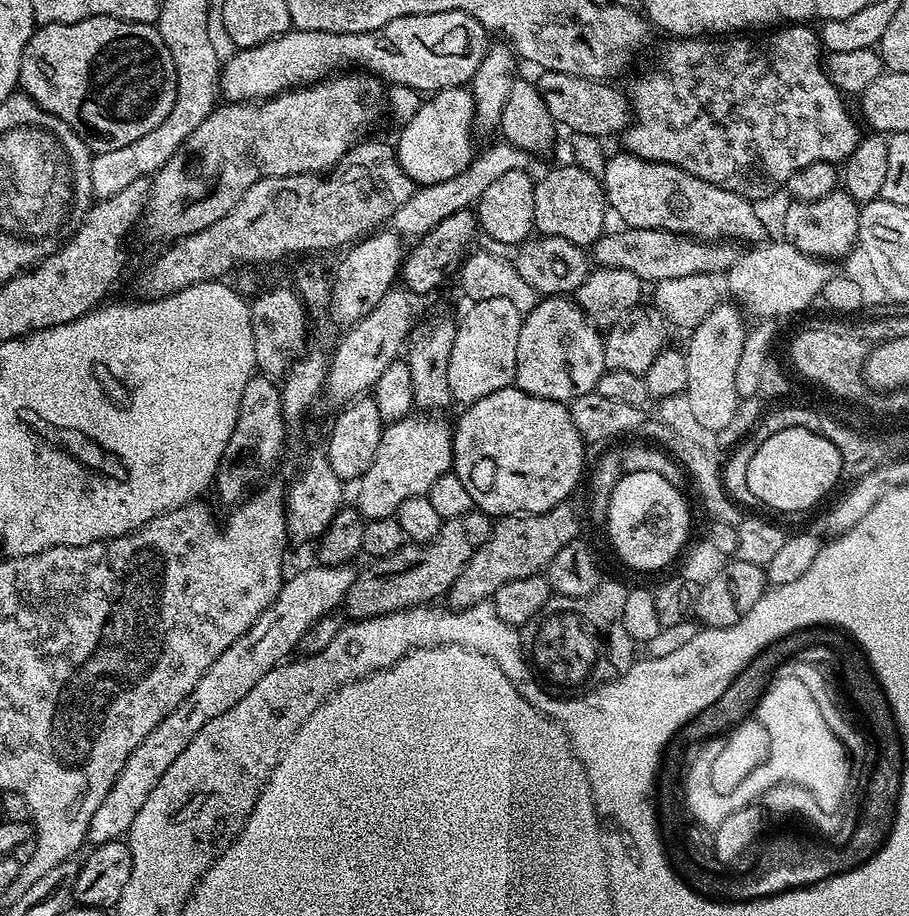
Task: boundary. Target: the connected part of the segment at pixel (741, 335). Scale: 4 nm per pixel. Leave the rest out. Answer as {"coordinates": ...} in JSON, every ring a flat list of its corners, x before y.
{"coordinates":[[717,303,710,314,702,318,697,328,691,329,689,336,692,337,686,347,686,394,690,398,690,407,694,409,698,423,714,433,728,425,740,404,741,398,735,389,734,378,737,377,738,358,741,357,742,346,750,329,748,324,744,325,745,313,735,303,724,303]]}

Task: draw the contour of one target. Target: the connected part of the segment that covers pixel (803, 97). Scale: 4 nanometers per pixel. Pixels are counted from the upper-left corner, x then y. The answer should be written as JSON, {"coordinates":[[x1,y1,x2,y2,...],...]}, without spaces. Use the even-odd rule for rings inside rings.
{"coordinates":[[792,22,787,26,777,27,775,30,765,31,763,34,736,34,731,38,676,38,671,41,672,45,665,50,660,56,660,68,656,68,653,72,644,72,636,81,632,84,632,89,627,89,626,95,632,106,633,121,628,125,626,131,623,133,622,139,624,139,623,147,627,151,631,152,633,156,642,158,643,160,653,160,654,162,662,162,663,164,673,164,678,166,682,170,686,170,690,174,694,174,698,178,702,178,706,182,710,182,714,186,718,186,722,190,730,190,734,194,744,197,745,200,750,200,753,202,761,202,767,196,772,196,776,192,776,184,780,186,787,185,790,174,794,174,798,170,802,170,802,166,810,166,814,162,830,162,834,165,839,165,841,162,848,159,850,154,854,154,854,150,859,146,862,139,862,133,860,133,860,128,856,125,856,120,854,117,848,113,848,108,844,105,845,97,842,95,839,88,834,86,834,82,828,77,825,65,822,63,822,56,820,60,820,52,822,53,822,45,820,43,819,35,815,31,812,32,808,29,809,25,804,22]]}

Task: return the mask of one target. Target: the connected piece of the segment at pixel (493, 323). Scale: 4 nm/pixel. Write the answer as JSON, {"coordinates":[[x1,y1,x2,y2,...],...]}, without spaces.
{"coordinates":[[486,298,475,301,464,317,459,317,454,334,454,348,450,350,450,394,457,405,467,406,478,402,478,398,486,398,486,394,494,394,494,390,513,387,518,362,518,334,522,314,516,306,506,302,506,298]]}

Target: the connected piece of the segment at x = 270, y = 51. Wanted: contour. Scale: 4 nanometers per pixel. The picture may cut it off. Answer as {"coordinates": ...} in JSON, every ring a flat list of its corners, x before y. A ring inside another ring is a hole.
{"coordinates":[[427,12,417,16,403,16,394,18,394,22,386,22,386,26,378,30,358,34,289,30,270,42,233,51,233,56,229,60,227,57,220,69,220,92,228,102,259,102,268,100,271,96,279,96,282,92,291,92,293,88,317,83,345,66,359,66,389,85,410,87,421,94,441,92,447,88,462,88,474,78,475,71,482,65,484,55,490,47,488,39,490,33,484,27,484,21,465,12]]}

